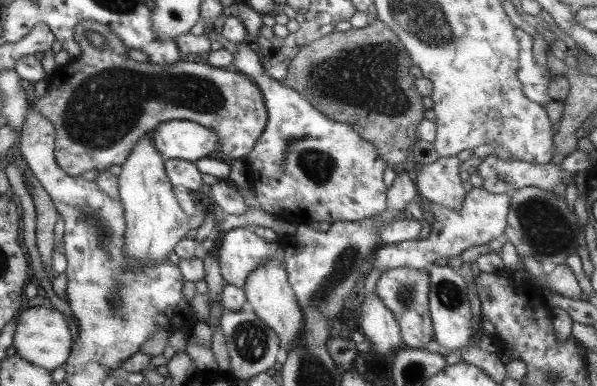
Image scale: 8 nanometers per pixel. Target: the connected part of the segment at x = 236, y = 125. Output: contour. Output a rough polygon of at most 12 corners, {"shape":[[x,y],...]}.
{"shape":[[77,27],[32,109],[55,164],[123,164],[172,120],[243,159],[268,118],[232,68],[138,62],[111,31]]}

